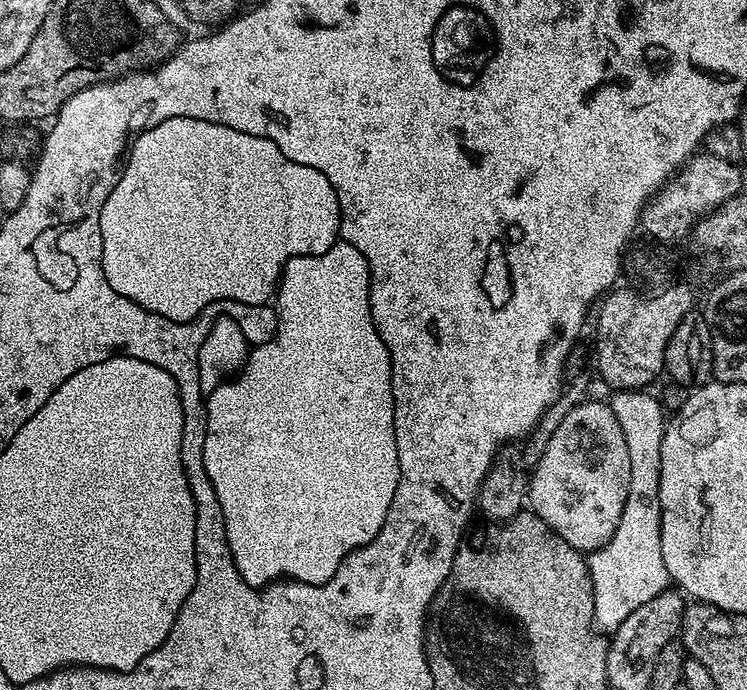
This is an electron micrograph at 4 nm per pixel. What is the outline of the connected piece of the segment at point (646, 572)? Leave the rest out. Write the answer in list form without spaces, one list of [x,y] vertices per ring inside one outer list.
[[[626,388],[611,393],[610,403],[622,435],[626,437],[626,455],[630,458],[630,482],[626,494],[626,506],[614,535],[600,548],[587,553],[588,572],[592,575],[594,590],[594,614],[592,619],[601,633],[611,634],[618,630],[638,606],[662,594],[670,588],[666,562],[662,562],[662,538],[660,537],[660,447],[666,427],[666,412],[661,401],[651,396],[651,391]]]

